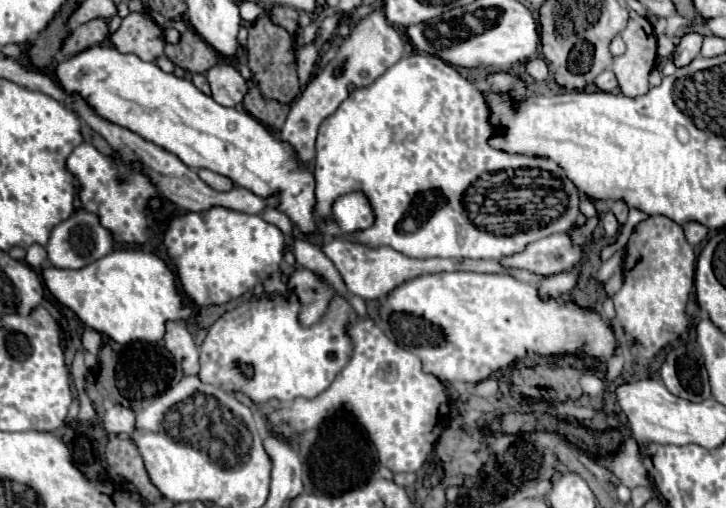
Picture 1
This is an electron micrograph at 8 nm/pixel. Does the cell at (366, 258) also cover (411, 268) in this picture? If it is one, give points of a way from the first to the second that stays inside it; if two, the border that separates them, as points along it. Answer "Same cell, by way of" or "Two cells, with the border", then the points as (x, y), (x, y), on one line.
Same cell, by way of (384, 259)

